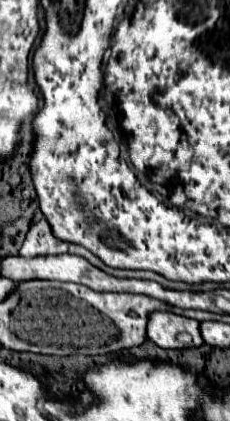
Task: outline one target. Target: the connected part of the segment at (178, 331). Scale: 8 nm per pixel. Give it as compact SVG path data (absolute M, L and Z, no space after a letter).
M154 312L148 320L148 336L154 344L166 350L198 348L204 344L200 322L168 312Z

